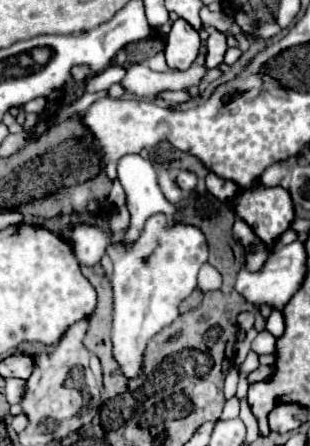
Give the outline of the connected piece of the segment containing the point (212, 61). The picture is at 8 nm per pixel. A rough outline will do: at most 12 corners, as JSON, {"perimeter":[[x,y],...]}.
{"perimeter":[[212,32],[206,68],[218,68],[226,54],[226,34]]}

